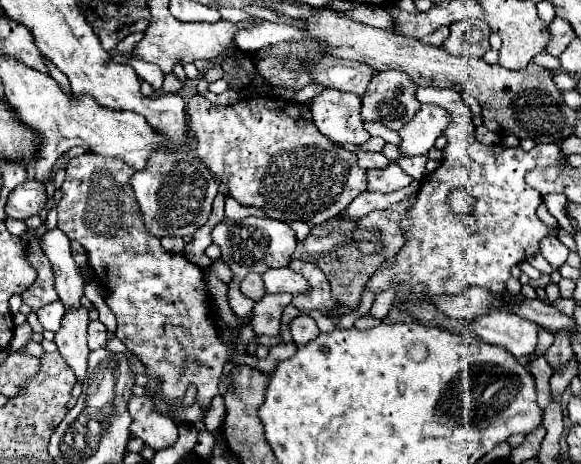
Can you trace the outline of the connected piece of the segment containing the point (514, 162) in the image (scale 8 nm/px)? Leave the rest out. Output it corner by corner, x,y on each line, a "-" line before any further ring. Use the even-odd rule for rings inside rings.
432,86
418,88
416,100
420,104
434,104
434,106
446,108
450,118
452,118
450,128
444,130
444,136
448,138
448,144
444,148
444,160
440,162
440,166
432,174
424,176
424,180
420,182
420,190
418,190
418,198
416,198
414,206
408,210
408,214
400,222
400,228
406,232
406,238
408,238
406,244
402,246
398,256
386,260
374,272
374,276
368,280
366,286
374,288
374,292
378,294
378,292
382,292
394,284
402,284
398,298
404,298
408,294
408,290
416,284
424,284
426,292
432,296
438,296
438,294
456,296
456,294
462,294
468,286
484,286
492,292
504,292
506,282
510,278
510,268
514,264
522,262
524,258
538,254
538,244
542,238
556,236
556,228
546,226
536,216
536,208
542,202
542,196
538,196
538,192
534,188
530,188
524,182
524,178
536,166
560,164
564,160
562,152
556,144
536,144
528,152
522,150
520,146
506,148
502,144
492,144
492,146
480,144
474,136
476,128
472,122
472,112
460,100
460,94
456,90
432,88
-
460,186
468,188
472,198
474,198
474,210
470,214
458,214
448,206
448,194

